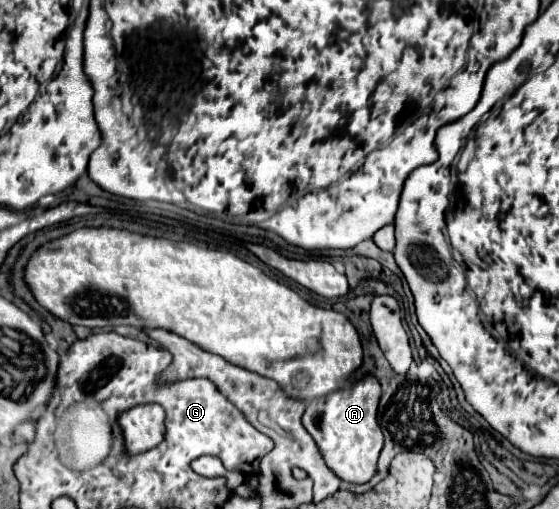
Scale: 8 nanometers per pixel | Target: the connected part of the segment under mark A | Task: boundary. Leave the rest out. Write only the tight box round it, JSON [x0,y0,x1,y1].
[303,377,383,485]

